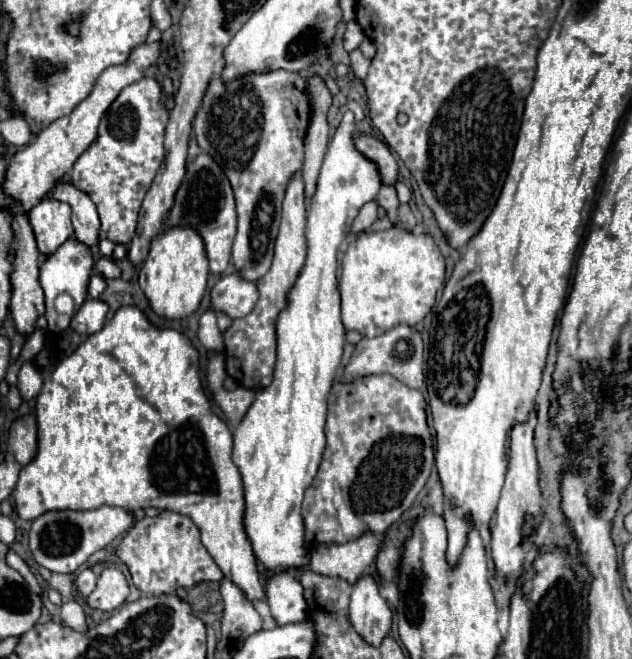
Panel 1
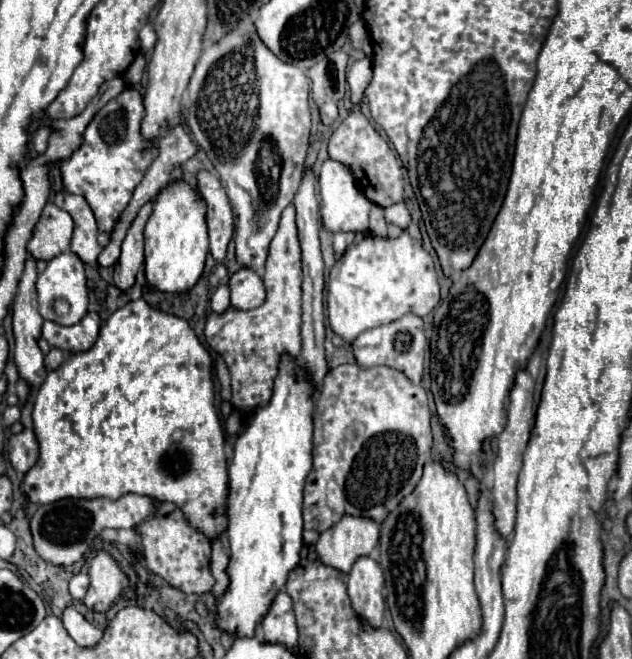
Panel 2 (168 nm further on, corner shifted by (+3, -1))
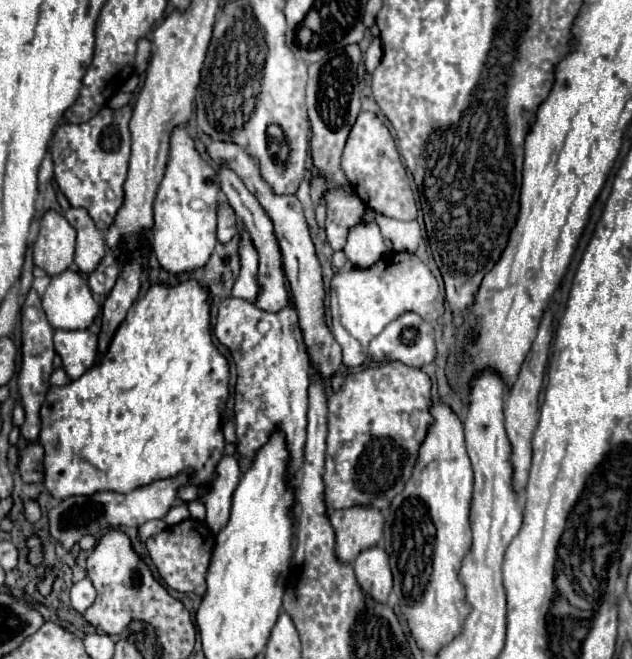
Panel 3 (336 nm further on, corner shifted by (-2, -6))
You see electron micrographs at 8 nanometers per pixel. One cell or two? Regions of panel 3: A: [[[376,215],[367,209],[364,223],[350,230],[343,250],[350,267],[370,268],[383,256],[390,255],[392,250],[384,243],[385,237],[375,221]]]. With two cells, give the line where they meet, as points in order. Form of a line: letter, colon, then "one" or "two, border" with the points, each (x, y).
A: one

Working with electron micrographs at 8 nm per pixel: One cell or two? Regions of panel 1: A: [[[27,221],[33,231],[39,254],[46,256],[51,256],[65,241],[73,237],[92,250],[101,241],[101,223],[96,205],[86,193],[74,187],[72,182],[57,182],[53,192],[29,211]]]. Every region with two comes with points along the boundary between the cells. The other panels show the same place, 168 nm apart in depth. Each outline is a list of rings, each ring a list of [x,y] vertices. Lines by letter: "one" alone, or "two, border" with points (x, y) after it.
A: two, border (49, 195), (61, 200), (70, 207), (70, 221), (74, 236)

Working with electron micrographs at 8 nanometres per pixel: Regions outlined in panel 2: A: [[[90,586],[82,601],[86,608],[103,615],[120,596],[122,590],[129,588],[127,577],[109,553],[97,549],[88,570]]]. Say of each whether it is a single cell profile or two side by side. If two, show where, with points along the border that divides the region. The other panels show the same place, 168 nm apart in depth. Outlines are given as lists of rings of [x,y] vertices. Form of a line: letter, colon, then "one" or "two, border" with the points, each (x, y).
A: one

